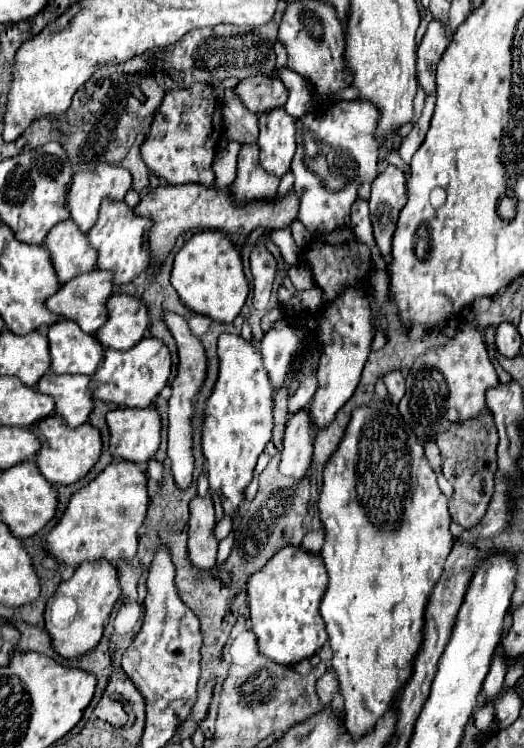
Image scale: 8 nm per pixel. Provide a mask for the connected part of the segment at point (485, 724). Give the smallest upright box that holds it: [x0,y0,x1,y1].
[474,705,494,731]

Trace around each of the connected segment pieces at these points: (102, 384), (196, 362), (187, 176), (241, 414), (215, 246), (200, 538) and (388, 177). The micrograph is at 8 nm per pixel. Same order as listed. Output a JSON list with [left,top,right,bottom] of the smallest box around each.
[[92,337,172,407],[164,313,206,489],[140,83,224,187],[202,333,274,515],[172,231,250,323],[188,497,218,569],[370,165,406,263]]

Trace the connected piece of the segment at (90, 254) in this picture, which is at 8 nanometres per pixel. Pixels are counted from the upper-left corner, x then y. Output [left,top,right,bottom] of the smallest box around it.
[44,219,96,283]

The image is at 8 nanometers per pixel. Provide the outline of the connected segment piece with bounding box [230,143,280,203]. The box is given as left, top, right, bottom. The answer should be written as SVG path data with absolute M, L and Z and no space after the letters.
M244 145L238 153L238 177L230 185L234 199L238 203L246 203L252 199L272 199L276 197L276 189L280 179L272 173L264 171L258 161L258 145Z

